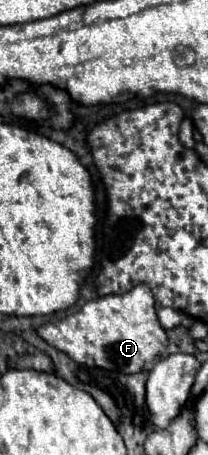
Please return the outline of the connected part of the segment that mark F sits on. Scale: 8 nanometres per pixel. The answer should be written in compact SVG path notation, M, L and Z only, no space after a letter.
M137 284L125 294L107 294L103 298L91 300L79 312L65 316L59 322L47 322L39 326L37 334L47 344L65 352L77 364L125 374L139 372L145 362L155 360L167 348L167 334L157 320L153 294L145 284Z

